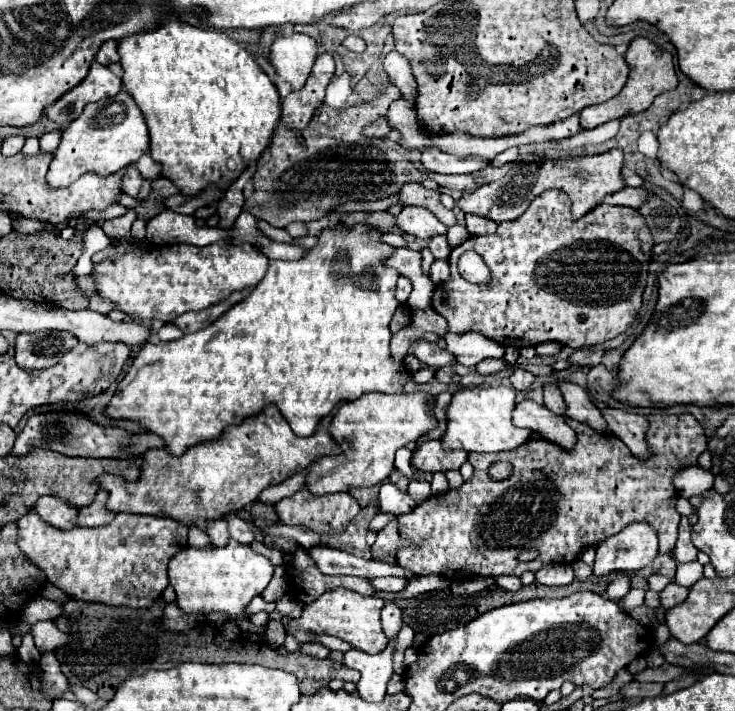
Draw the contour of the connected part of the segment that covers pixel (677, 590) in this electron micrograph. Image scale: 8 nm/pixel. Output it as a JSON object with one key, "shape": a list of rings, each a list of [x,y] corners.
{"shape":[[[669,583],[661,593],[659,593],[659,601],[663,607],[673,607],[673,605],[679,605],[681,601],[685,601],[689,589],[687,587],[679,587],[675,583]]]}

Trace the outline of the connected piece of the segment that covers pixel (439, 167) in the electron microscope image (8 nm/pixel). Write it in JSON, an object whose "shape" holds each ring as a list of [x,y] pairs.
{"shape":[[[431,149],[431,151],[425,151],[419,159],[423,163],[423,167],[427,171],[433,171],[433,173],[445,173],[445,175],[459,175],[459,173],[473,173],[473,171],[479,171],[479,169],[485,169],[489,163],[487,161],[481,161],[481,157],[473,157],[473,159],[459,159],[455,155],[447,155],[447,153],[441,153],[439,149]]]}

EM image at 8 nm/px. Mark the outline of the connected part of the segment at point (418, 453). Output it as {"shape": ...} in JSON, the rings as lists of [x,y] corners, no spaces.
{"shape":[[[425,441],[415,449],[411,457],[411,467],[429,473],[445,473],[449,469],[459,469],[467,461],[465,451],[443,451],[441,441]]]}

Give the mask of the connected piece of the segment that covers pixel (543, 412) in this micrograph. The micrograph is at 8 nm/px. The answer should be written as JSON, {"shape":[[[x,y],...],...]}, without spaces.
{"shape":[[[531,399],[521,401],[513,411],[513,425],[527,427],[533,433],[541,433],[541,439],[557,443],[561,449],[573,449],[577,437],[563,417],[555,415],[547,407],[537,405]]]}

